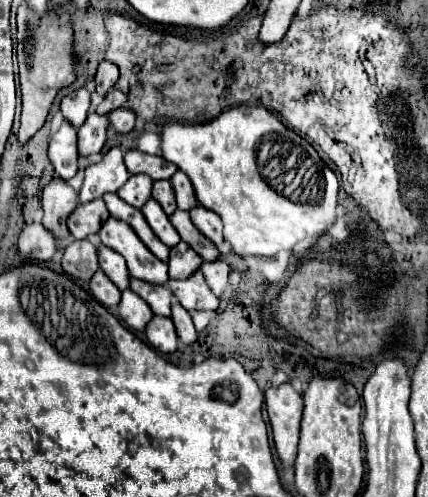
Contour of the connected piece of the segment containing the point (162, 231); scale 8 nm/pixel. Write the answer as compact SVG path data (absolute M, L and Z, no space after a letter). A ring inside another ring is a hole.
M149 199L149 201L141 207L141 211L143 211L149 227L153 229L153 233L155 233L167 247L175 247L175 245L181 241L179 233L173 229L169 217L165 215L165 211L161 209L161 205L159 205L155 199Z

